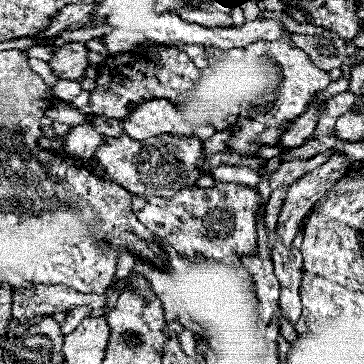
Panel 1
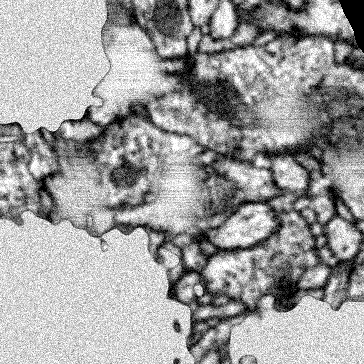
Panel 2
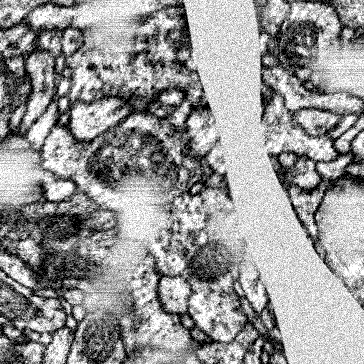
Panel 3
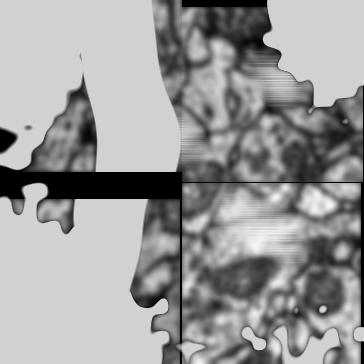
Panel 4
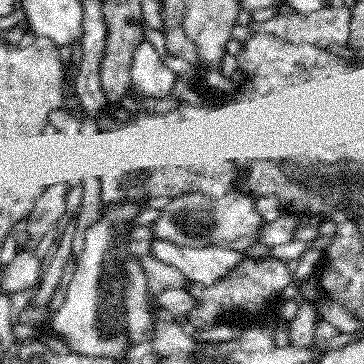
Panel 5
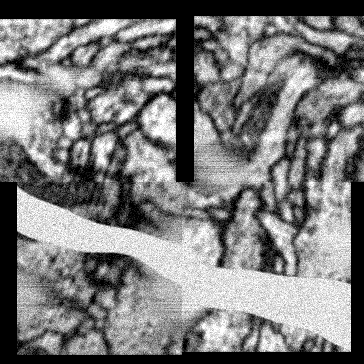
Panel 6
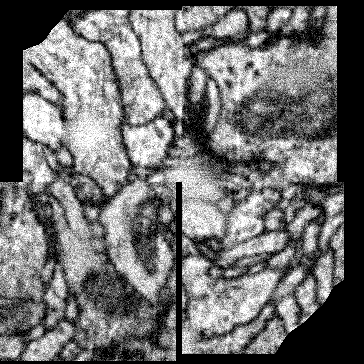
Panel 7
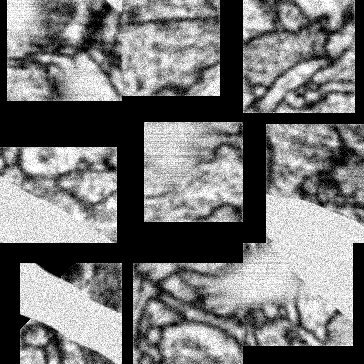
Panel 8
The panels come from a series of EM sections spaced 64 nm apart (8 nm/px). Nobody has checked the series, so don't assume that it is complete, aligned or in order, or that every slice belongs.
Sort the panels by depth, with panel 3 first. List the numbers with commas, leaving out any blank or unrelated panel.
3, 4, 2, 1, 5, 6, 7, 8

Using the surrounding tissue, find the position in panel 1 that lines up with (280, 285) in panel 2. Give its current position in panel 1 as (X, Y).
(148, 48)

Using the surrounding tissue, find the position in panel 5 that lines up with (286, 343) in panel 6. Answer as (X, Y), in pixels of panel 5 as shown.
(51, 40)

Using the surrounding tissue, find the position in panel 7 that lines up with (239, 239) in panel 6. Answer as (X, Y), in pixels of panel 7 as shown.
(111, 157)

